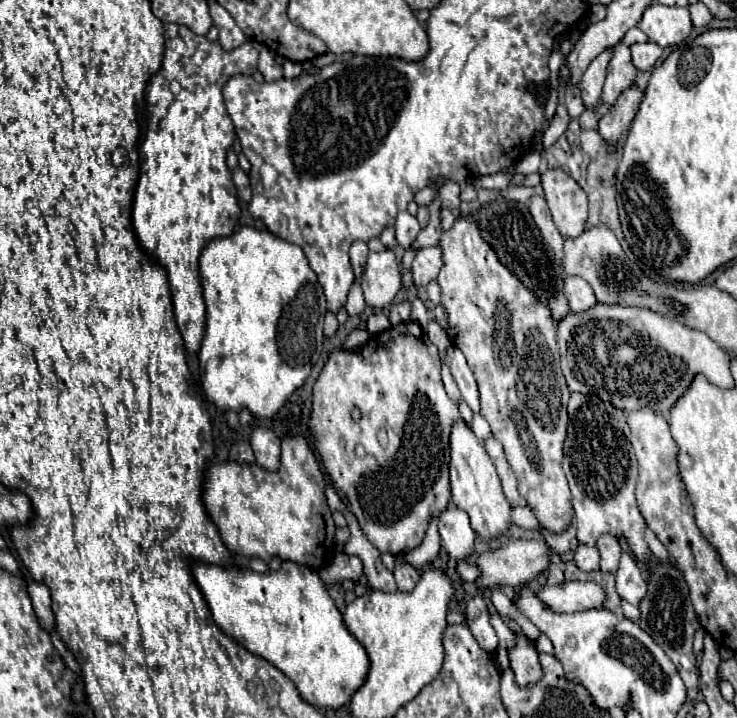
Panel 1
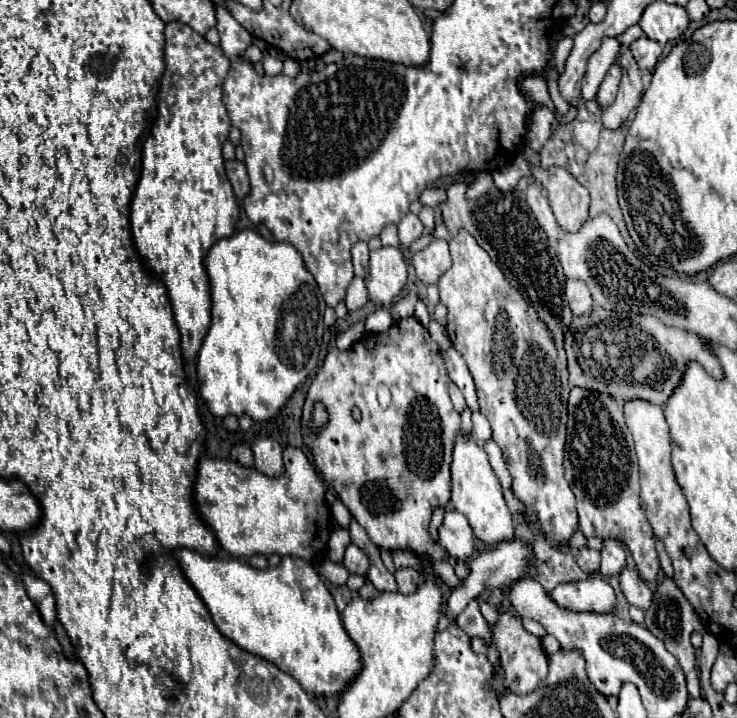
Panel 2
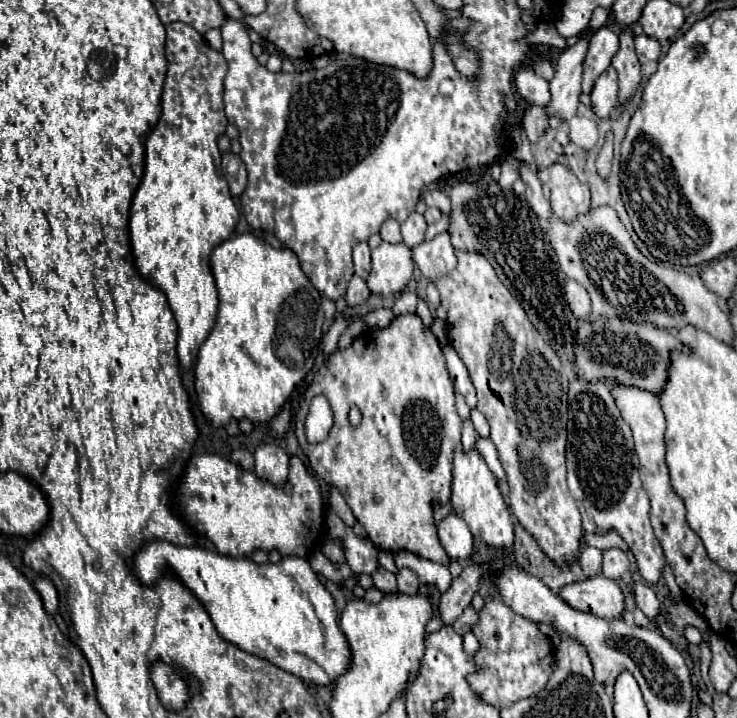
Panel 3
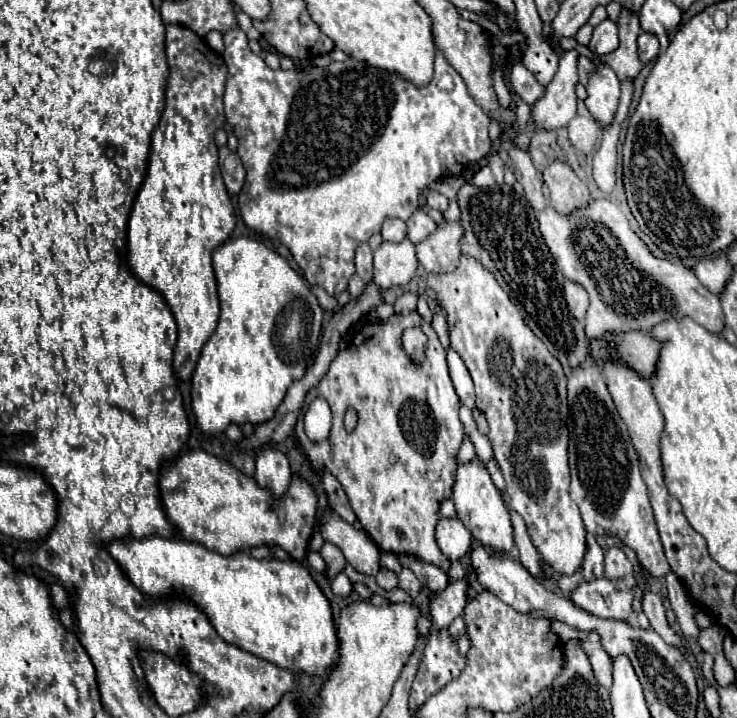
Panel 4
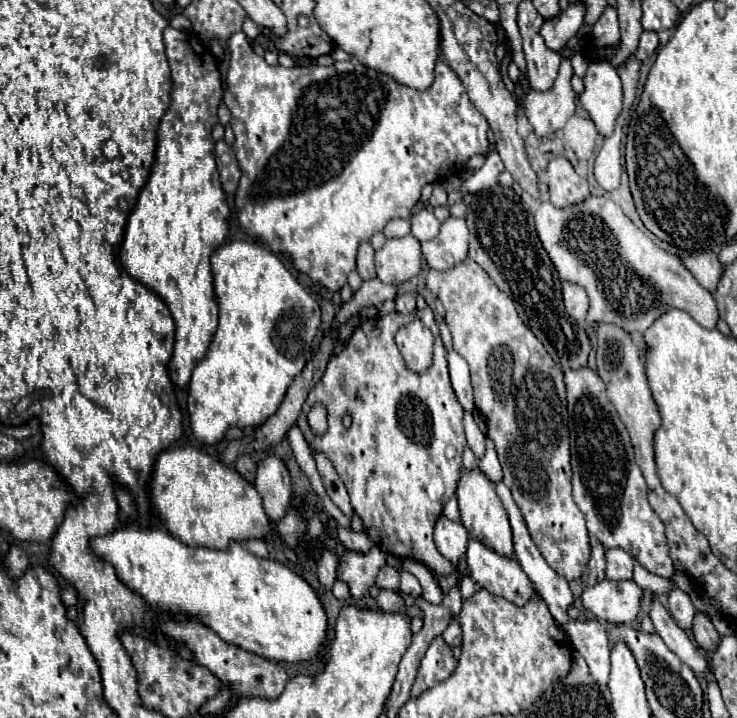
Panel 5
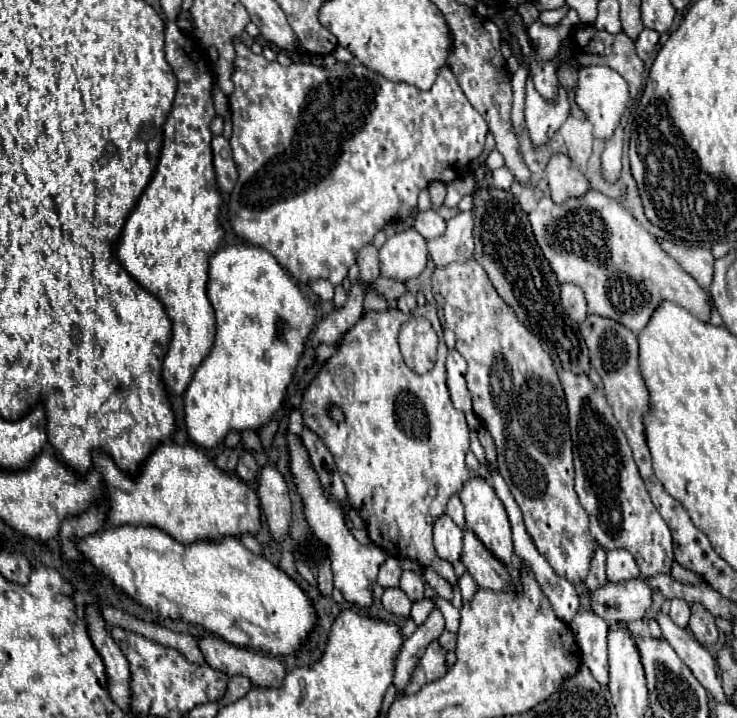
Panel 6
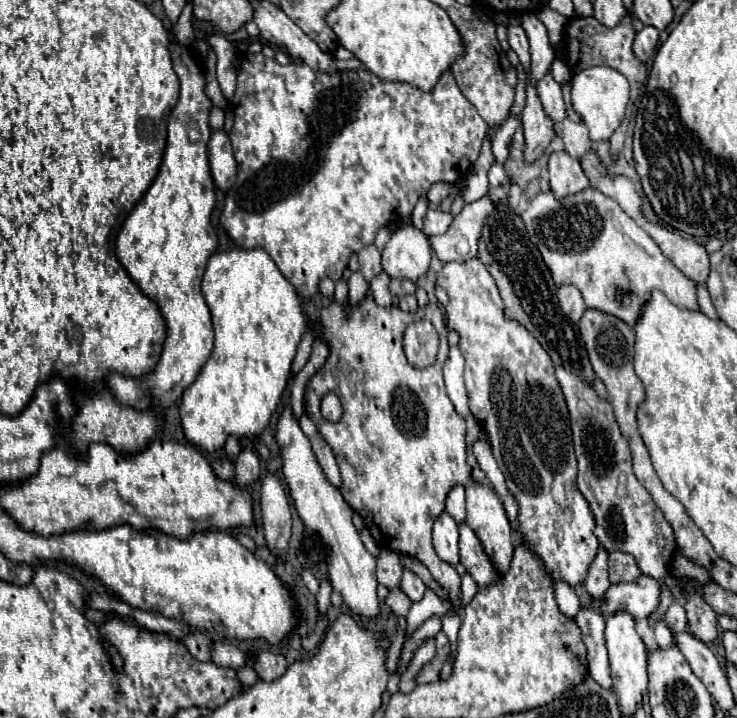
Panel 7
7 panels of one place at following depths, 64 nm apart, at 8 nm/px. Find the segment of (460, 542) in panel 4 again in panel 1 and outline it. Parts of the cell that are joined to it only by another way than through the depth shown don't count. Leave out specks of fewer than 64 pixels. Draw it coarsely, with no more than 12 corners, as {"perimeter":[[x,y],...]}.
{"perimeter":[[450,504],[440,514],[440,544],[450,558],[474,552],[468,514]]}

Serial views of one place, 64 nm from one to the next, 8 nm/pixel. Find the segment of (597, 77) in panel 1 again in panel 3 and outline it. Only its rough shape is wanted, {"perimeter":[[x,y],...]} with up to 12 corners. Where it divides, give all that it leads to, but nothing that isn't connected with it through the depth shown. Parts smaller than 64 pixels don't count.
{"perimeter":[[610,26],[592,34],[582,92],[590,94],[596,76],[606,72],[618,48]]}

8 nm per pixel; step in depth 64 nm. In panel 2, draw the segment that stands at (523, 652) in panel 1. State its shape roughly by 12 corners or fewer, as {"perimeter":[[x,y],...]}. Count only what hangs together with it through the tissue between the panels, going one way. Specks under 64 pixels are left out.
{"perimeter":[[498,612],[490,626],[498,668],[486,682],[530,694],[548,676],[542,640],[520,616]]}

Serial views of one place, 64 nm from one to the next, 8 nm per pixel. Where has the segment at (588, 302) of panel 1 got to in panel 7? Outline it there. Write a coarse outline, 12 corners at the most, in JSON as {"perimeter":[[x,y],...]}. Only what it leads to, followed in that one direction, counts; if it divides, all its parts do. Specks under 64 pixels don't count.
{"perimeter":[[560,286],[562,312],[578,322],[586,304],[576,286]]}

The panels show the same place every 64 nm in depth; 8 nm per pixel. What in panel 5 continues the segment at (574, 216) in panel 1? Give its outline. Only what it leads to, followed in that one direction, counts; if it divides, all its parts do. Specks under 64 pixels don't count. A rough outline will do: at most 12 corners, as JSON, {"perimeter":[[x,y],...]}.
{"perimeter":[[558,156],[546,168],[556,208],[590,196],[588,182]]}

